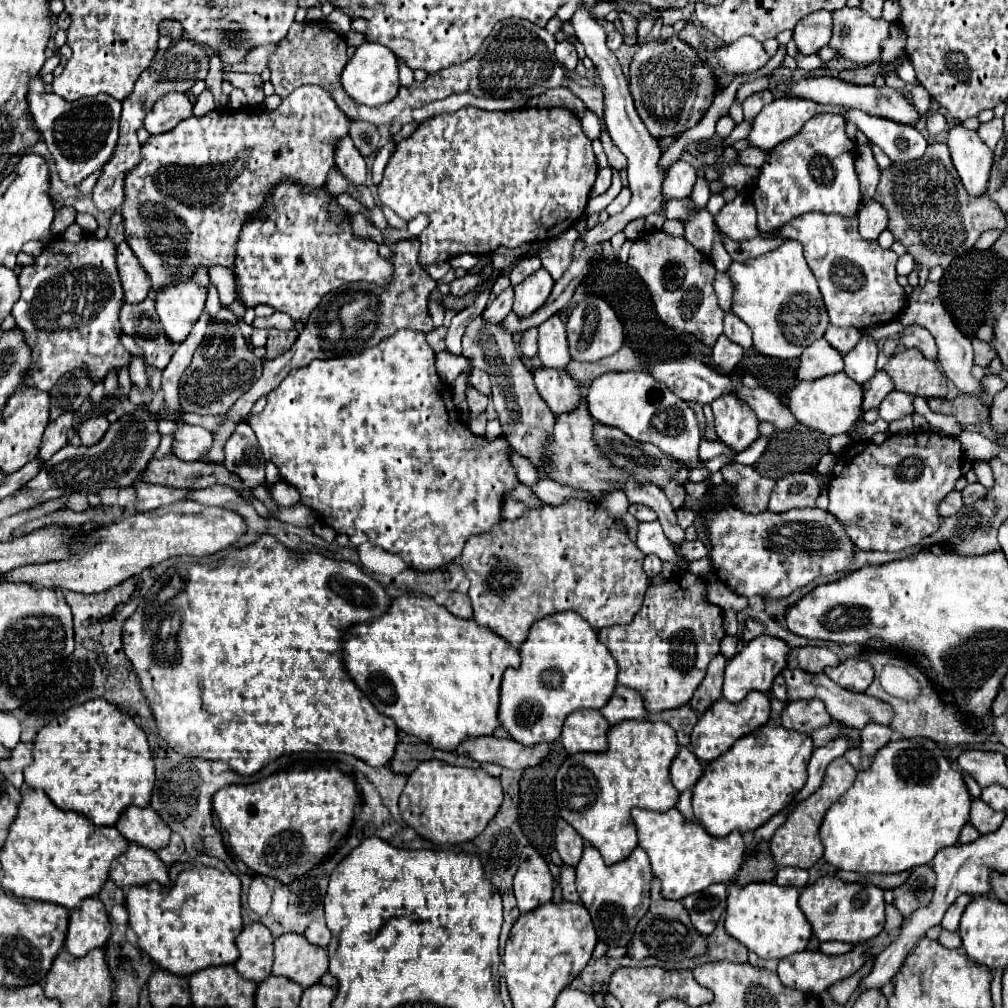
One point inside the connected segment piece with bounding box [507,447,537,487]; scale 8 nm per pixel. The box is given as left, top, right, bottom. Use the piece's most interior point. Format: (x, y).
(527, 475)

